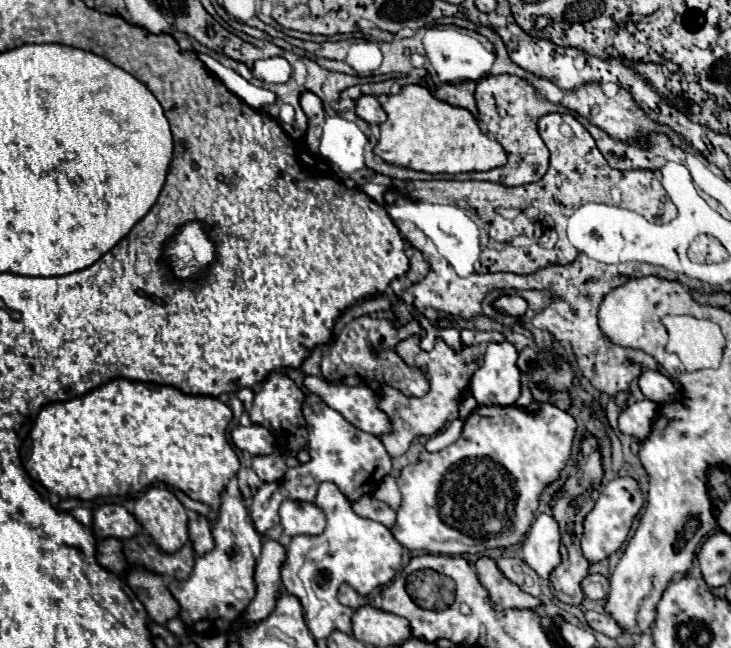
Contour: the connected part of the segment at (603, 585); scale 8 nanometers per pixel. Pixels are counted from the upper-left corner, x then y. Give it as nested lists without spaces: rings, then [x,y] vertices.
[[[588,575],[582,581],[582,591],[588,599],[606,599],[608,591],[610,591],[610,583],[608,577],[604,575]]]

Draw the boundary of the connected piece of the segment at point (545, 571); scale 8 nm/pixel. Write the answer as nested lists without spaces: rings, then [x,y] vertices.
[[[538,515],[532,523],[530,535],[524,541],[524,561],[542,577],[548,579],[552,569],[560,563],[560,531],[552,515]]]

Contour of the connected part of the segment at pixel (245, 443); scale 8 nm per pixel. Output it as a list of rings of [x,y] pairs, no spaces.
[[[252,423],[250,427],[234,427],[232,441],[238,449],[248,451],[250,455],[270,455],[274,451],[274,435],[264,425],[256,423]]]

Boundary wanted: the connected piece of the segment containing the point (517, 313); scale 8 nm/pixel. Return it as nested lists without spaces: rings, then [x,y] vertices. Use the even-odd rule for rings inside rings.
[[[500,295],[498,299],[494,299],[492,305],[502,315],[512,315],[512,317],[522,317],[528,311],[528,303],[520,295]]]

